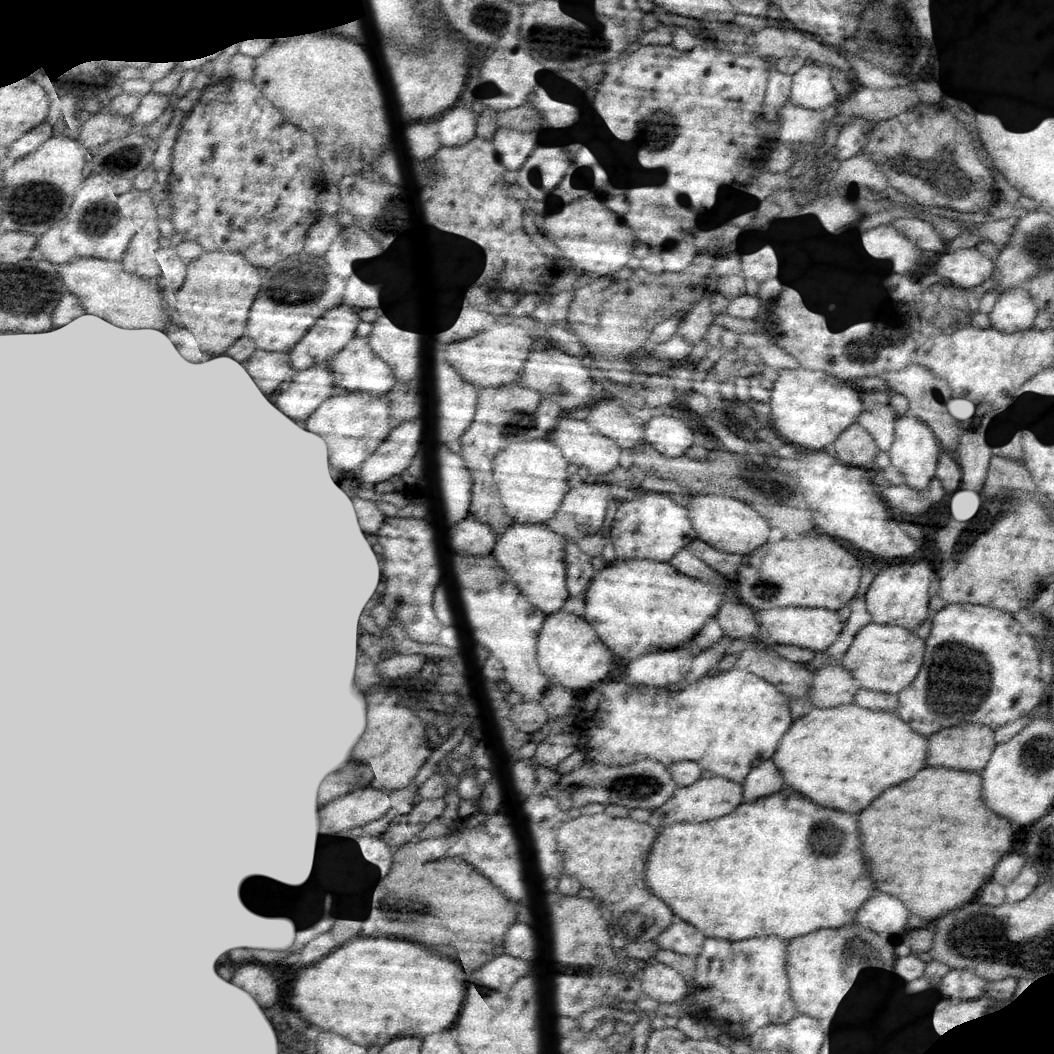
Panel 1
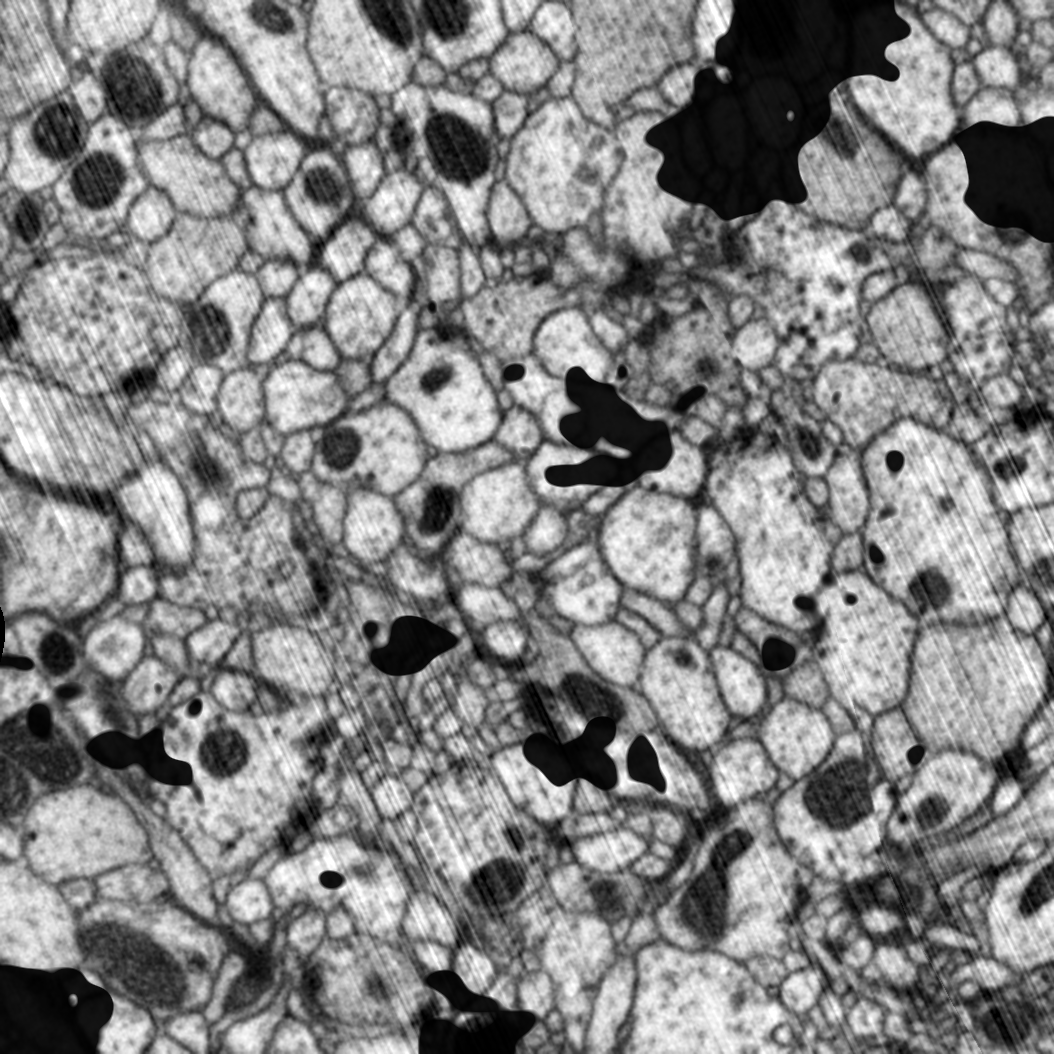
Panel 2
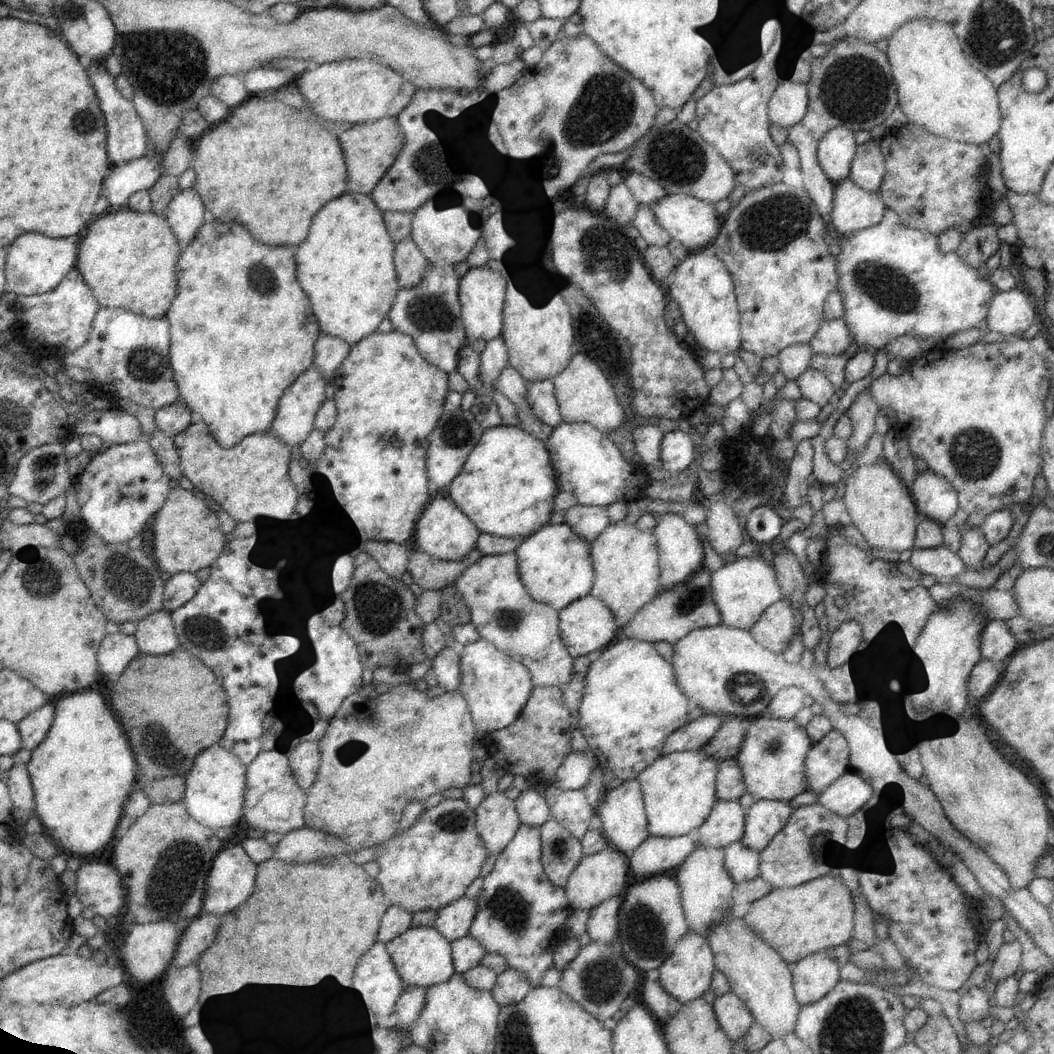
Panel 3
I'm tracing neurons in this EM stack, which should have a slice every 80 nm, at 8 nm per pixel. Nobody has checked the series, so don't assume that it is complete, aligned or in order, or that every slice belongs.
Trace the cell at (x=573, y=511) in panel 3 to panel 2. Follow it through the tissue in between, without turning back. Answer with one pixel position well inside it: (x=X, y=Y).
(x=548, y=530)

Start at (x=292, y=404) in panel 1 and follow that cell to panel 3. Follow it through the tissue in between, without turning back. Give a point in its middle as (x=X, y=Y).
(x=723, y=822)

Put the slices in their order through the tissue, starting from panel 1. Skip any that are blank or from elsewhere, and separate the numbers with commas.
1, 2, 3

